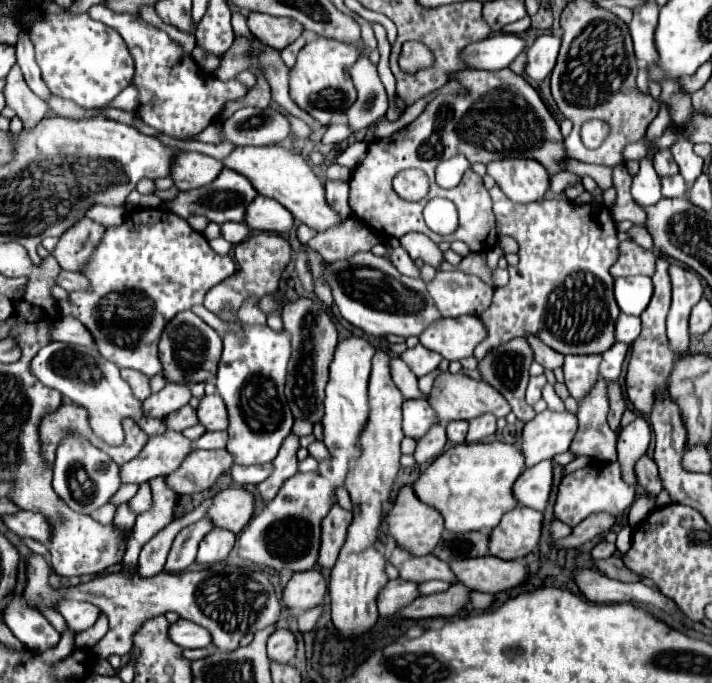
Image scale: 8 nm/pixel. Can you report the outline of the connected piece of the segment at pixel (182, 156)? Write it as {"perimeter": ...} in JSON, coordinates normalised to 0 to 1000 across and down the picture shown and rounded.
{"perimeter":[[[250,221],[242,230],[242,245],[239,245],[239,259],[244,271],[253,280],[272,277],[278,271],[295,268],[301,259],[306,259],[306,250],[312,250],[312,236],[284,227],[284,224],[264,224],[264,221]]]}

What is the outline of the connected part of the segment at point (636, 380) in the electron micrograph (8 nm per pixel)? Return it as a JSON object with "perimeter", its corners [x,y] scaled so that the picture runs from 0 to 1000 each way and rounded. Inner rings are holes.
{"perimeter":[[[927,376],[921,382],[921,400],[916,406],[919,411],[919,432],[913,447],[907,449],[907,455],[899,461],[902,467],[902,488],[896,490],[896,496],[888,502],[888,520],[882,529],[882,543],[879,543],[879,575],[882,584],[888,587],[888,593],[893,596],[893,602],[913,608],[916,596],[919,596],[919,578],[921,572],[930,572],[930,567],[935,567],[944,534],[947,534],[947,514],[938,505],[938,493],[935,493],[935,461],[941,452],[941,403],[938,403],[938,379]]]}

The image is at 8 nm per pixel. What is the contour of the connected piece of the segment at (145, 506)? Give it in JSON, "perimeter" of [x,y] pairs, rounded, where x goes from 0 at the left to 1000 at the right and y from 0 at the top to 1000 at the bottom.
{"perimeter":[[[199,707],[194,722],[183,731],[183,742],[188,751],[202,751],[211,745],[213,736],[213,722],[211,722],[211,707]]]}

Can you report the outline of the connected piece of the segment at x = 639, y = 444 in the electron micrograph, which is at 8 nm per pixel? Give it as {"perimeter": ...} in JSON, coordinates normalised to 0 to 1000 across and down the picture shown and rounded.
{"perimeter":[[[893,611],[868,634],[868,675],[874,678],[874,698],[882,710],[893,710],[890,678],[907,663],[913,652],[913,622],[904,611]]]}

